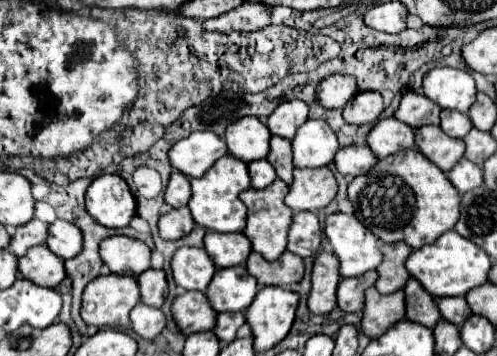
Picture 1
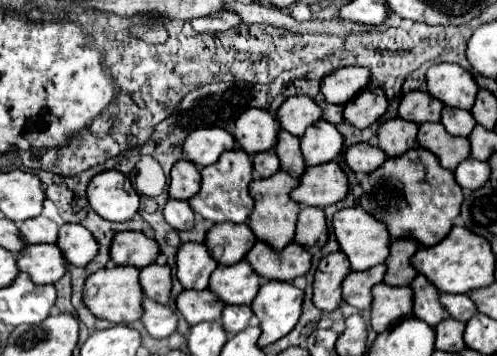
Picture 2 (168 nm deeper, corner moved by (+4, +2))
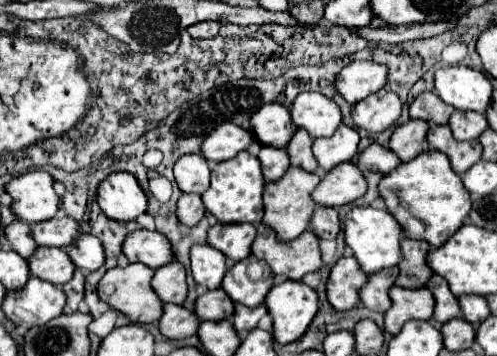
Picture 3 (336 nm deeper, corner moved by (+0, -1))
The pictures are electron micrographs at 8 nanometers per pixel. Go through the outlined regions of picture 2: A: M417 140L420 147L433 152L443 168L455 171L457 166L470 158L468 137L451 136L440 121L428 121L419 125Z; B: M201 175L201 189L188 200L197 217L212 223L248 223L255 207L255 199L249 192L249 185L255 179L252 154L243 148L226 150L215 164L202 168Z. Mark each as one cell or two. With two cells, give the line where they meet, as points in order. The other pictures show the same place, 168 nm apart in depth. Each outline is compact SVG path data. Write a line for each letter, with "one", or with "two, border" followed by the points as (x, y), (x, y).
A: one
B: one

